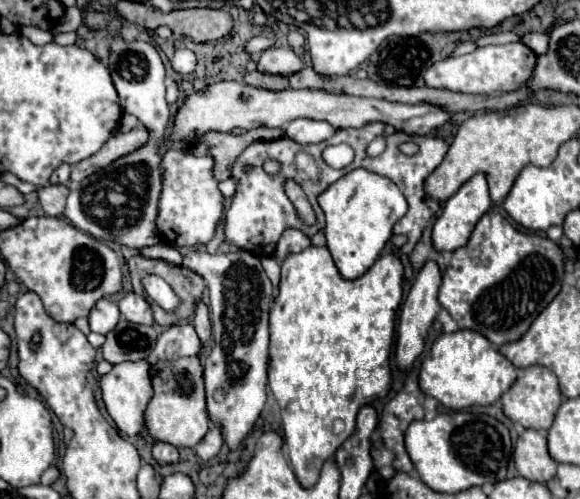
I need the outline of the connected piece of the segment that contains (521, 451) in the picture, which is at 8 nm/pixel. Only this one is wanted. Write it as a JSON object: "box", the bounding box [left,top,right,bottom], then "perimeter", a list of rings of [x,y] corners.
{"box":[514,429,558,483],"perimeter":[[[526,429],[514,447],[516,471],[536,483],[548,483],[558,469],[558,463],[550,459],[546,449],[546,433],[536,429]]]}

